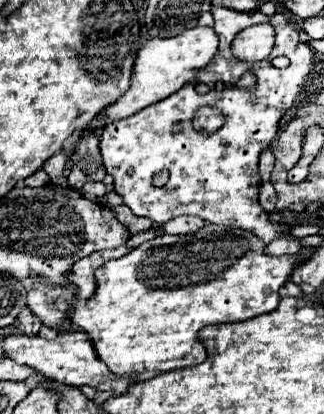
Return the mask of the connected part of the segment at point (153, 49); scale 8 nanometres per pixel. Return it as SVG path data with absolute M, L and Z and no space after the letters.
M197 25L171 39L149 39L137 53L131 87L119 101L115 101L113 105L109 105L105 109L107 117L111 117L111 119L131 117L131 115L139 113L141 109L163 101L165 97L179 91L183 85L195 81L197 73L205 65L209 65L209 61L213 59L215 53L217 53L217 35L211 27Z

